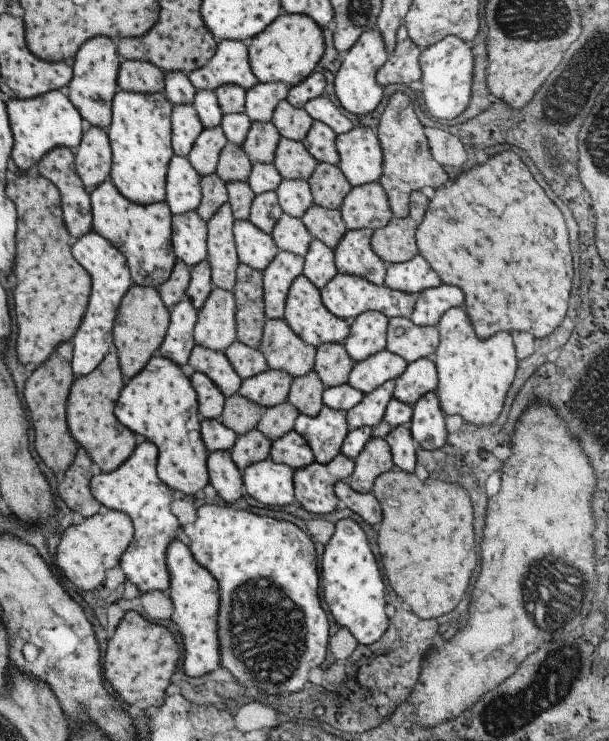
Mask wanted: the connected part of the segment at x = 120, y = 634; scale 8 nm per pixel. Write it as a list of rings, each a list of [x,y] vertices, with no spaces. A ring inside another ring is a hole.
[[[128,611],[122,617],[122,620],[118,625],[118,628],[115,630],[115,633],[110,636],[107,652],[108,654],[104,656],[104,678],[106,678],[106,680],[112,684],[112,686],[114,686],[114,690],[116,690],[116,692],[122,696],[122,700],[124,700],[124,702],[128,702],[130,705],[134,704],[134,706],[138,706],[138,708],[141,708],[142,710],[148,708],[148,706],[161,707],[165,703],[165,690],[168,688],[168,685],[171,684],[170,679],[176,670],[176,664],[178,664],[178,660],[180,660],[180,646],[176,643],[172,632],[170,632],[166,626],[160,625],[158,623],[153,624],[152,622],[148,621],[146,616],[140,614],[138,611]]]

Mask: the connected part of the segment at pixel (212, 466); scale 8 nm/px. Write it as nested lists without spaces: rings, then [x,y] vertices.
[[[214,451],[207,456],[209,484],[226,502],[236,502],[243,492],[243,473],[232,460],[229,451]]]

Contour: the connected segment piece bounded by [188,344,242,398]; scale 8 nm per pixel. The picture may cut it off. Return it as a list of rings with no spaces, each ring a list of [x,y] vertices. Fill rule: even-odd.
[[[195,344],[188,357],[196,371],[202,372],[217,384],[220,392],[227,398],[239,392],[242,379],[234,370],[232,363],[222,351],[215,351]]]

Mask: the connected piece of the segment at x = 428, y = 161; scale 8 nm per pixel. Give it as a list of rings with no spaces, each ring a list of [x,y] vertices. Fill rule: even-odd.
[[[396,91],[391,96],[378,124],[378,135],[383,152],[383,173],[378,182],[384,187],[389,198],[393,216],[402,218],[409,215],[409,198],[412,192],[424,186],[440,188],[446,184],[446,170],[431,155],[424,126],[418,120],[410,98],[404,92]]]

